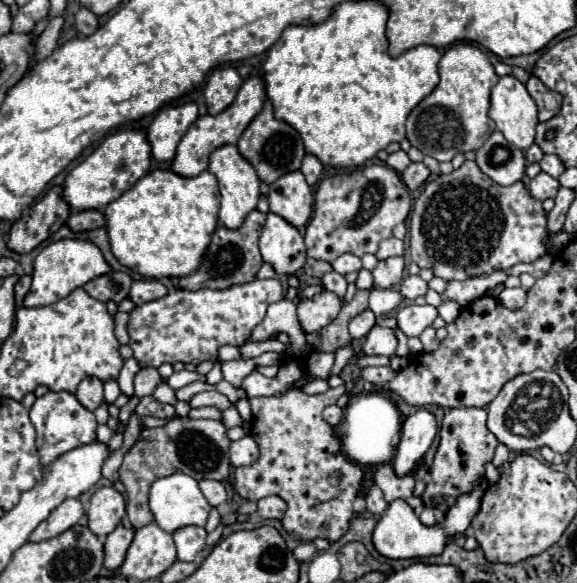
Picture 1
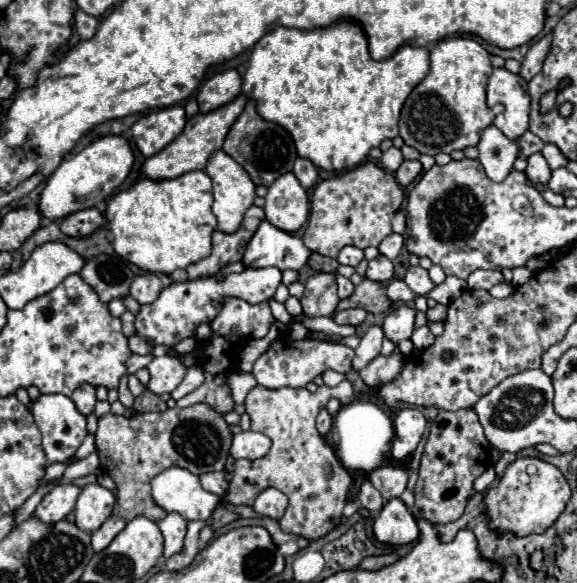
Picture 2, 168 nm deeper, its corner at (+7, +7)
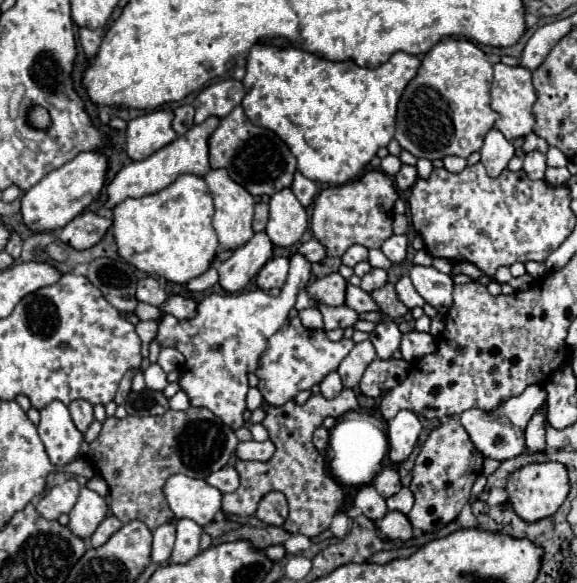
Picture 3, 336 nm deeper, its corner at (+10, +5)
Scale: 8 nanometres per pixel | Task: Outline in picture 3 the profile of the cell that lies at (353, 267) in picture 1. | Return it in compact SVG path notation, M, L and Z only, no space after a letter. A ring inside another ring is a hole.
M353 245L353 247L349 247L349 249L343 253L341 261L343 261L343 265L347 265L347 267L355 267L359 261L367 261L367 249L361 247L361 245Z

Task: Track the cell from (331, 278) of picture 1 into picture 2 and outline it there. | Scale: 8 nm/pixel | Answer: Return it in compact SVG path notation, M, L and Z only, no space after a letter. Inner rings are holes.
M338 275L338 295L340 295L340 299L348 299L352 293L354 293L352 281L348 277Z

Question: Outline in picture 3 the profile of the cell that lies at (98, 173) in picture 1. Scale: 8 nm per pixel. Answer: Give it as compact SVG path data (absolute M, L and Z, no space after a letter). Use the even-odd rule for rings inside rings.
M83 151L69 163L47 173L21 199L23 221L31 231L55 231L65 227L73 217L83 213L105 187L109 159L103 151Z

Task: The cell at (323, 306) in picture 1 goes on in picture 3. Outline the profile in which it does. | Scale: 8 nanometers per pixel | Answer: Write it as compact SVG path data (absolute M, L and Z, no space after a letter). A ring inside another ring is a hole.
M339 273L325 275L307 285L307 293L313 301L329 307L339 307L345 303L345 285L347 281Z

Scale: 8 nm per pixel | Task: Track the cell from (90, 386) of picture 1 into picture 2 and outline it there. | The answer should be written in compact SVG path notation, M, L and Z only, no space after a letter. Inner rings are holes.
M82 385L74 391L72 395L72 401L76 405L76 409L82 413L82 415L90 415L94 411L94 405L96 405L96 389L92 385Z

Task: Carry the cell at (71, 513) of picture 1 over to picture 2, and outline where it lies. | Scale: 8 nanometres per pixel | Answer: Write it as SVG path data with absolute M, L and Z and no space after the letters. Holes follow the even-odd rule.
M60 483L56 485L44 499L42 503L36 507L34 515L42 521L42 523L58 523L62 521L76 505L76 499L80 495L80 487L72 485L72 483Z

